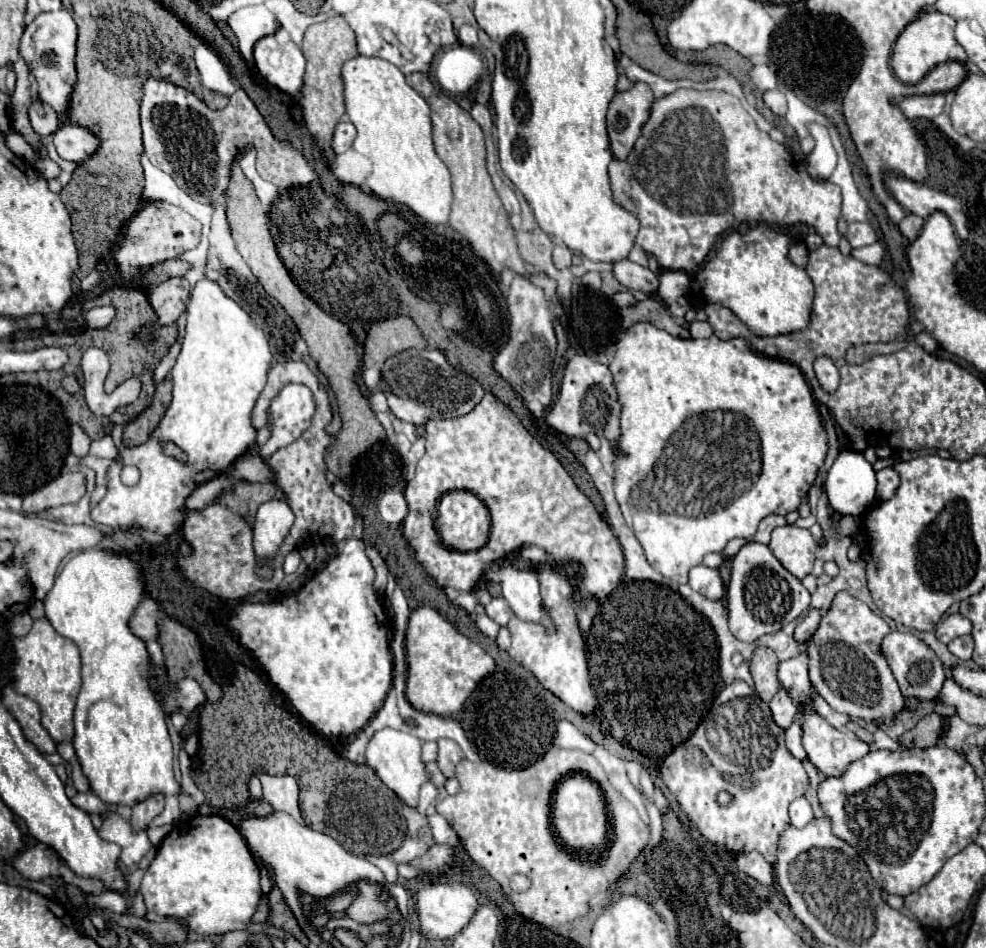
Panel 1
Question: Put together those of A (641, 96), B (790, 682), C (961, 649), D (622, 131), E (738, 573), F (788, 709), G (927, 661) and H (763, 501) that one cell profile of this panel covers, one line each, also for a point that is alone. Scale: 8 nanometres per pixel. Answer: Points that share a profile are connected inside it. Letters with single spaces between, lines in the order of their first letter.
A D
B
C
E
F
G
H

